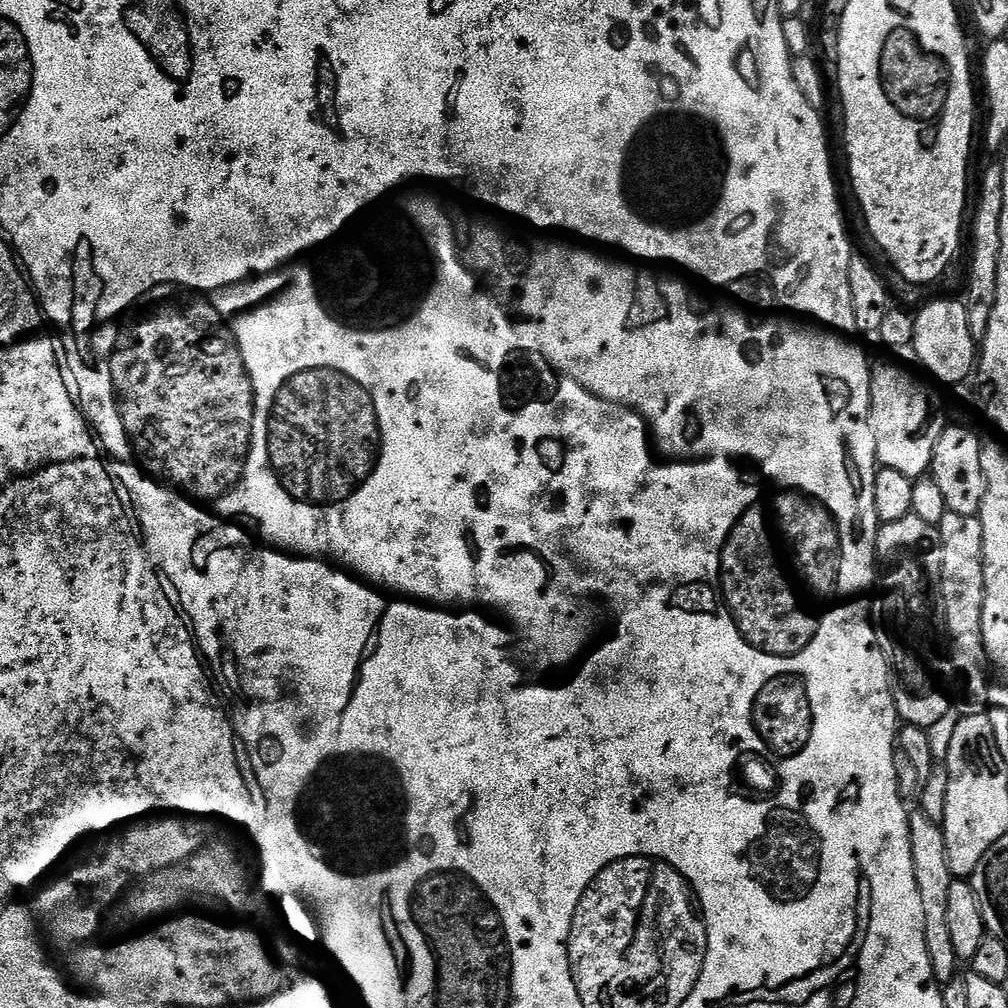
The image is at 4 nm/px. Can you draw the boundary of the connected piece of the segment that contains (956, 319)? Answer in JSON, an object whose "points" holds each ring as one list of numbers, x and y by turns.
{"points":[[963,299,932,300,925,306,924,312,917,311,915,317,910,348,916,351,921,366,945,386,965,383,978,364,978,342,970,330,967,303]]}

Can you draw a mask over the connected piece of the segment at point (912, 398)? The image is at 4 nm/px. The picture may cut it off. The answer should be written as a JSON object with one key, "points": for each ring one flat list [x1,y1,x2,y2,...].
{"points":[[880,364,872,368,870,419,876,439,876,458,883,467,913,478,931,469,936,443,946,427,945,417,941,415,933,418,932,428,924,428,931,412,932,396,914,373,907,372,900,364]]}

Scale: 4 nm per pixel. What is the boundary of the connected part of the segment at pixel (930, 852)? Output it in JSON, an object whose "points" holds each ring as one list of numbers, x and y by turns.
{"points":[[913,811,908,817,910,826,910,850,914,858,914,878,918,882,918,894,922,898,922,914,926,914,926,950,930,954,932,969,941,985,948,984,957,975,958,961,954,946,950,943,950,929,946,927,946,905,953,882,950,862,946,858,946,838,940,824,930,822,926,814]]}

